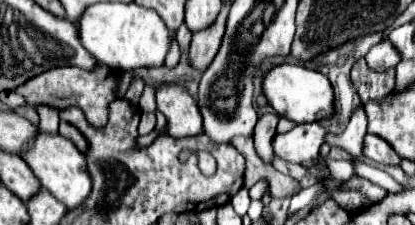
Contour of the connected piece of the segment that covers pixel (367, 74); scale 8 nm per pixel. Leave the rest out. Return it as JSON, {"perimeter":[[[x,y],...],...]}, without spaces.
{"perimeter":[[[359,58],[353,64],[353,84],[357,88],[357,94],[361,98],[363,104],[367,104],[367,100],[383,100],[383,96],[387,96],[387,92],[393,90],[395,86],[395,70],[387,70],[387,72],[373,72],[363,58]]]}

